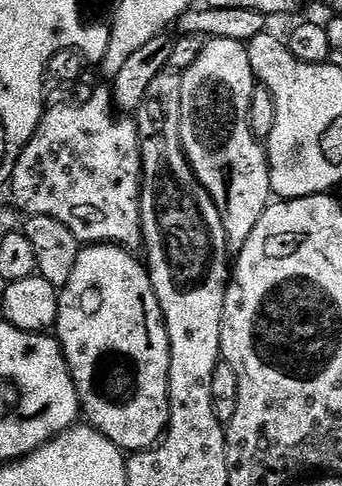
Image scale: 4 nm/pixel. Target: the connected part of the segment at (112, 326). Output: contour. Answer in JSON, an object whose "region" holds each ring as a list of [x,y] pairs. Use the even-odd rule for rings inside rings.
{"region":[[[87,244],[80,249],[77,264],[73,264],[73,272],[69,275],[69,284],[59,290],[59,315],[55,321],[54,337],[58,338],[63,349],[65,360],[69,364],[69,372],[73,376],[73,384],[79,393],[79,404],[84,415],[89,417],[90,425],[100,430],[103,435],[121,451],[138,452],[152,450],[158,446],[167,432],[167,422],[171,418],[171,401],[169,400],[169,368],[171,367],[171,341],[167,335],[167,326],[163,322],[163,313],[159,307],[157,296],[153,292],[151,275],[146,265],[134,258],[130,249],[114,244]]]}

